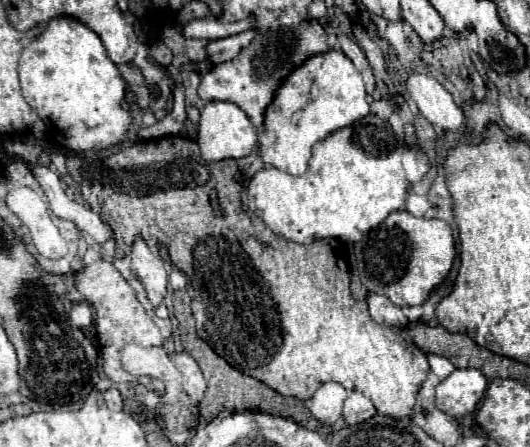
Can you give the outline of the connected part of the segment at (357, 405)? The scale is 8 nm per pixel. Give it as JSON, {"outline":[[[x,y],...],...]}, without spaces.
{"outline":[[[350,392],[346,402],[344,402],[344,410],[342,410],[342,418],[348,424],[360,424],[368,418],[372,418],[376,414],[374,404],[360,392]]]}

